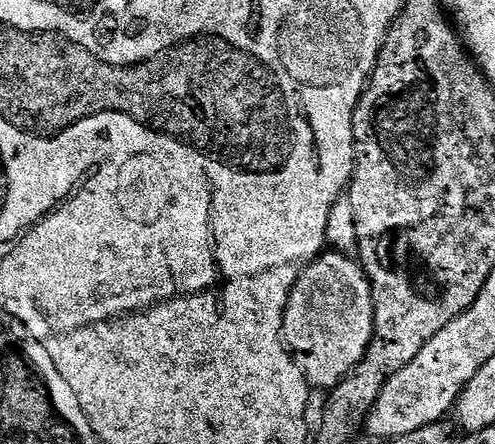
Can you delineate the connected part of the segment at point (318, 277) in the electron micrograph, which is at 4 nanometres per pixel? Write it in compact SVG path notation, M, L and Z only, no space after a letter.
M331 251L323 252L321 257L313 261L307 269L302 273L298 282L294 285L293 291L290 293L288 307L286 308L286 315L284 319L284 327L282 328L282 336L302 373L306 377L306 381L315 390L323 389L329 391L336 388L340 382L346 378L354 370L355 367L364 359L370 344L374 339L374 288L370 286L370 280L366 277L366 270L362 268L361 264L353 256L345 257L342 253L330 253Z

